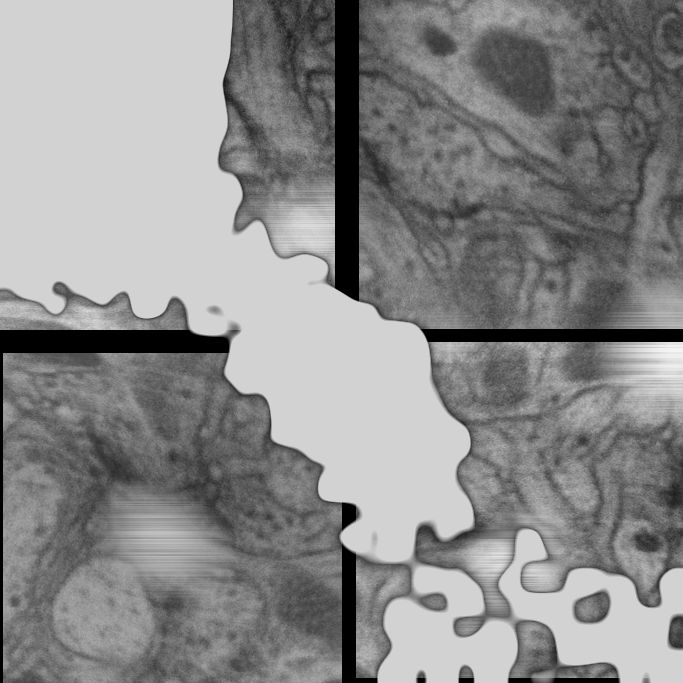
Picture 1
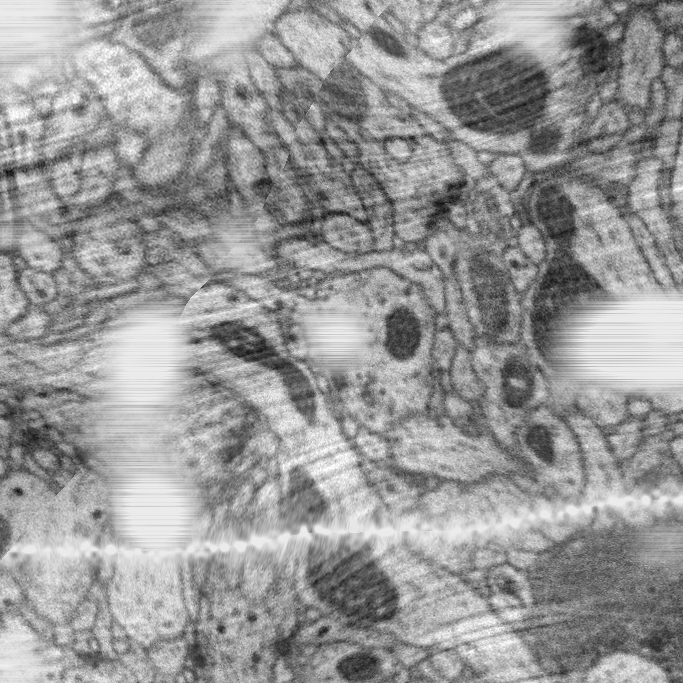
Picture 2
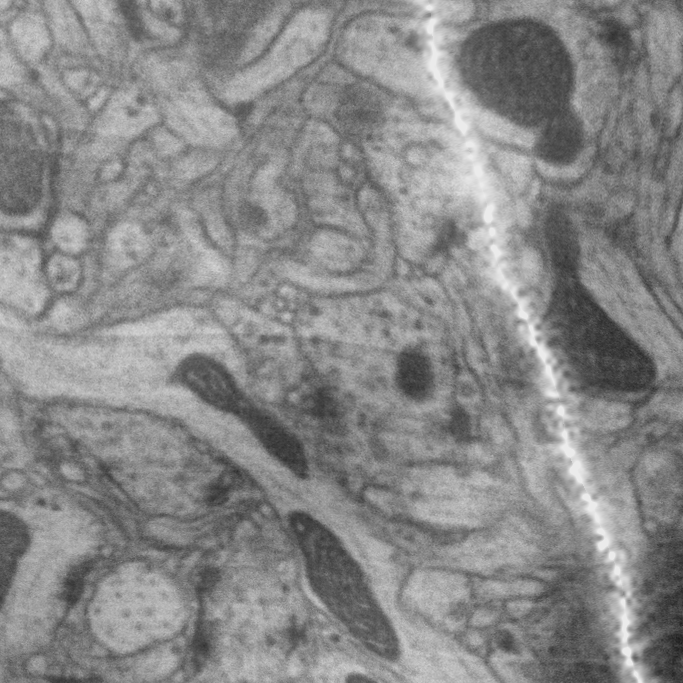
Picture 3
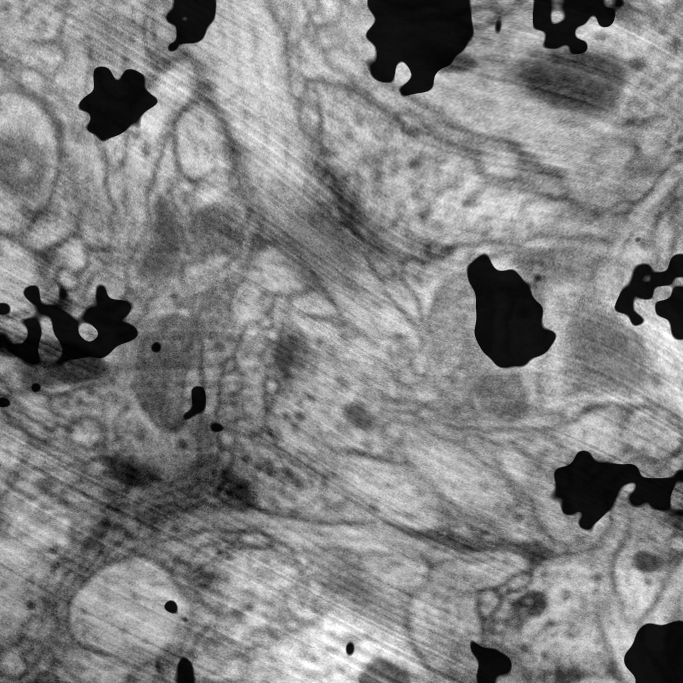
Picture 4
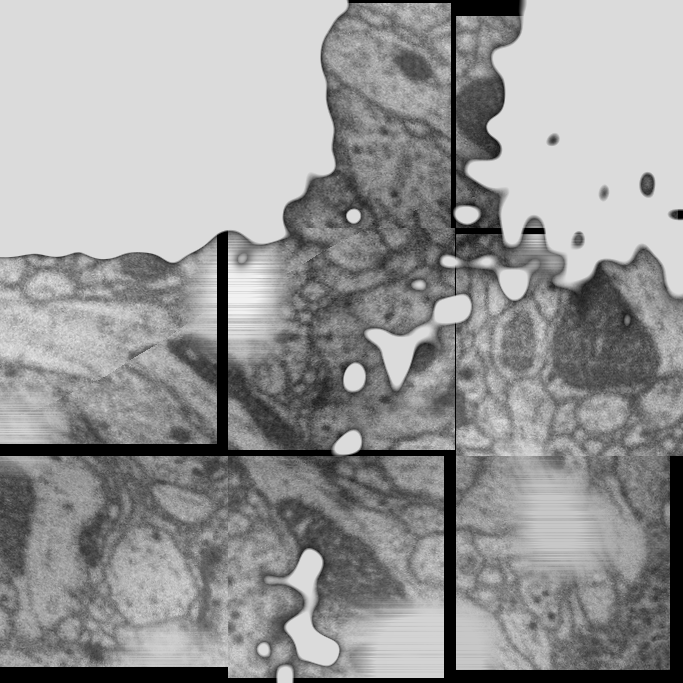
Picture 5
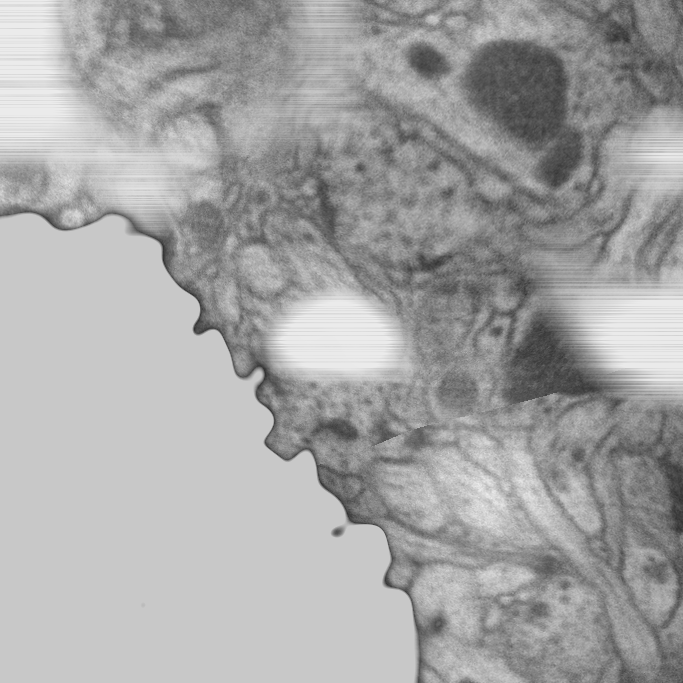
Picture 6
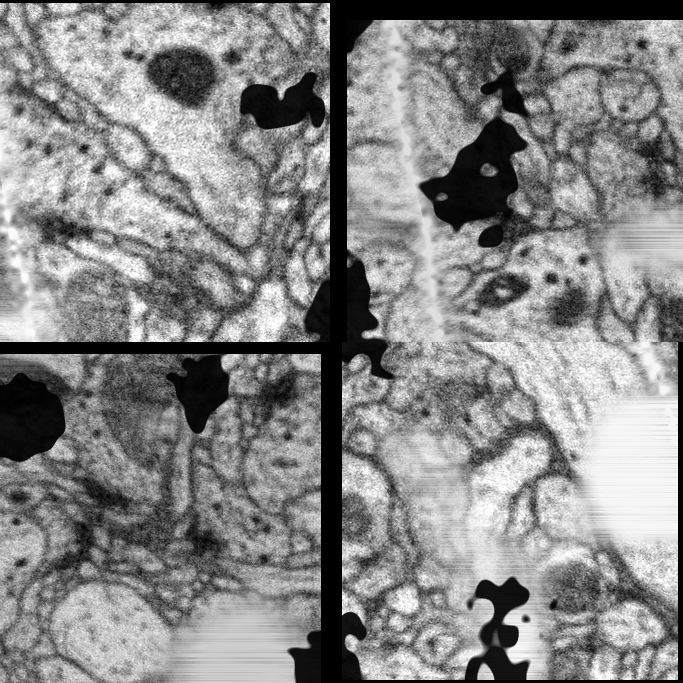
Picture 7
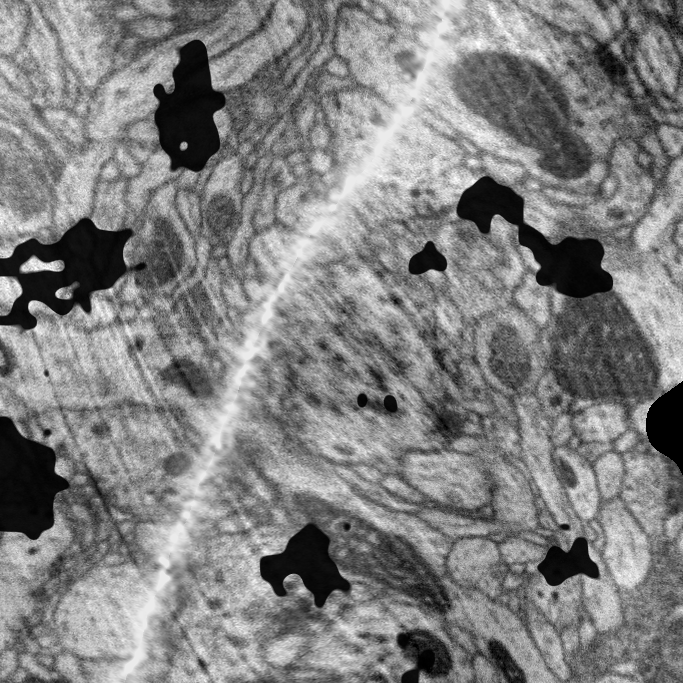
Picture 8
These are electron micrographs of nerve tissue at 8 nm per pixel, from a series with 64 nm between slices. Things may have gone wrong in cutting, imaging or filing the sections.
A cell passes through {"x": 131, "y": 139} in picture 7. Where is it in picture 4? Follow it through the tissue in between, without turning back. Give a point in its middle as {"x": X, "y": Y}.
{"x": 500, "y": 158}

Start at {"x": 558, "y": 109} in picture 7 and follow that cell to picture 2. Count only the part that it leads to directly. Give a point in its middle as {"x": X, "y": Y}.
{"x": 608, "y": 409}

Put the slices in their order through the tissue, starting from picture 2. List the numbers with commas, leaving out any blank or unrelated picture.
2, 3, 5, 8, 6, 1, 4, 7

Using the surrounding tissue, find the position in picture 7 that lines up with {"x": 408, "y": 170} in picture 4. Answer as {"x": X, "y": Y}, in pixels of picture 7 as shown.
{"x": 59, "y": 152}

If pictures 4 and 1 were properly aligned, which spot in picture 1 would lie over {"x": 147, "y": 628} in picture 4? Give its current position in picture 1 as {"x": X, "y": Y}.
{"x": 124, "y": 638}

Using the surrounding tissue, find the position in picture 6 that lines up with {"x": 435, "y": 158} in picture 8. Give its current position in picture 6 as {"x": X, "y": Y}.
{"x": 436, "y": 194}

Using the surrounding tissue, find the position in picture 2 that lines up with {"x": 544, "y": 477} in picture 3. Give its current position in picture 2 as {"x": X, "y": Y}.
{"x": 515, "y": 441}

